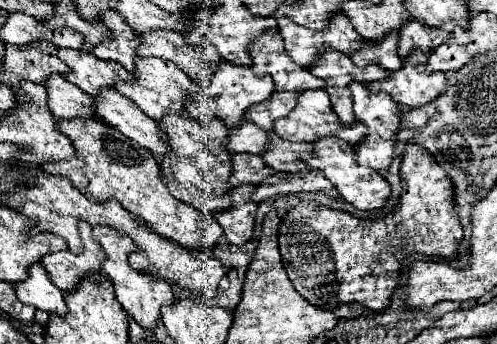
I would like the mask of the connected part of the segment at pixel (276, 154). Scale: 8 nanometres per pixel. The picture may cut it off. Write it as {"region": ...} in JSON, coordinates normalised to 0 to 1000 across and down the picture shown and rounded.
{"region":[[[543,381],[551,404],[547,433],[527,451],[527,462],[551,491],[551,497],[575,497],[575,503],[608,503],[620,497],[624,485],[604,462],[604,445],[628,445],[624,416],[584,416],[563,404],[551,381]]]}

